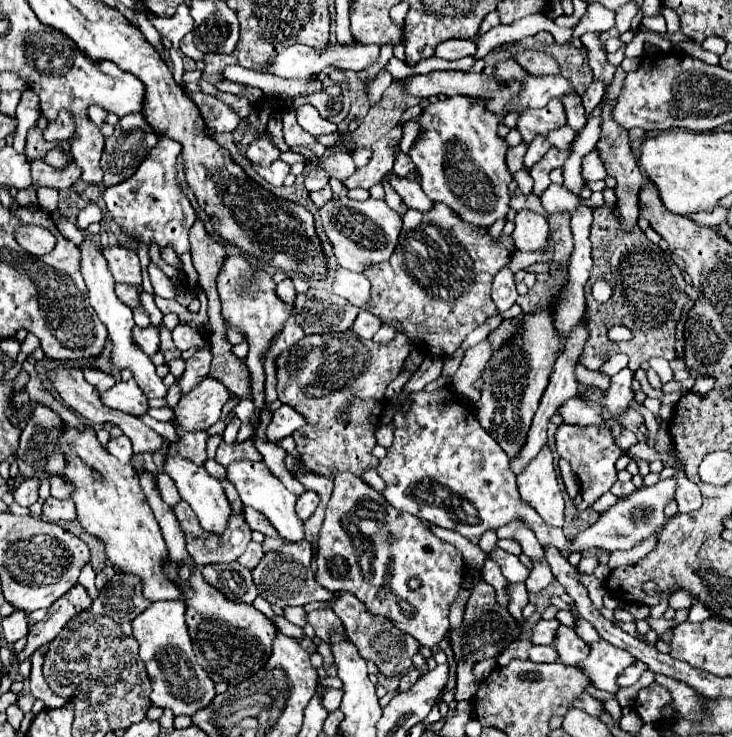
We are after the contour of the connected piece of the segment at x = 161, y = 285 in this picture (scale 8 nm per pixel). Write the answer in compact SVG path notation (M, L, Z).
M153 261L149 263L149 277L151 277L151 283L153 283L153 291L155 295L159 297L165 297L165 299L173 299L175 297L175 285L169 281L169 277L161 271L159 265L155 265Z

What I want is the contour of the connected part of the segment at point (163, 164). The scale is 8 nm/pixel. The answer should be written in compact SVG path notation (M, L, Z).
M159 135L157 147L149 151L143 159L141 167L125 179L125 183L117 183L117 187L107 187L103 193L109 215L121 225L123 233L139 235L143 243L157 243L161 249L171 245L179 255L191 249L189 245L189 227L195 221L195 209L191 207L187 195L179 187L177 181L177 157L181 153L181 143L169 139L167 135Z

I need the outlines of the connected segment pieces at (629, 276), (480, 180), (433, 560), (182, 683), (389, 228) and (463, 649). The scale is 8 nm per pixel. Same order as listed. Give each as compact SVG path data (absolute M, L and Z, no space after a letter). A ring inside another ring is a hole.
M599 207L593 211L591 223L591 247L593 247L593 267L589 283L585 285L587 299L587 329L591 333L579 363L587 369L599 369L611 355L629 355L629 369L637 371L643 361L651 357L663 357L667 361L677 359L675 355L675 325L681 317L685 305L685 281L681 269L675 265L669 251L661 251L653 245L643 231L635 225L633 231L623 231L619 225L619 215L615 209ZM605 279L613 287L613 297L607 303L597 303L591 295L595 281ZM613 325L625 325L633 331L633 339L625 343L611 343L607 331Z
M447 97L433 105L427 105L419 117L413 121L419 123L419 137L409 149L409 157L415 163L421 175L421 189L431 201L441 201L449 205L457 215L461 215L467 223L479 227L491 227L497 219L505 217L509 211L509 183L513 181L511 173L505 165L507 143L497 137L499 115L487 111L485 101L477 97Z
M341 473L335 475L335 487L325 507L325 521L319 533L315 575L317 583L321 583L325 589L353 593L361 603L365 603L369 613L391 619L397 629L413 635L423 647L435 647L449 631L449 605L463 585L465 565L457 549L435 537L431 529L421 523L421 519L391 507L385 497L377 493L371 485L367 485L361 477ZM365 543L369 545L369 567L359 565L361 557L367 555ZM407 603L413 607L413 613L407 613Z
M171 599L171 601L157 601L153 603L147 611L143 611L141 615L137 615L133 619L133 637L139 641L139 655L147 665L147 675L153 687L151 693L151 703L161 707L161 709L171 709L175 715L189 715L193 717L199 709L207 707L213 697L215 697L215 683L209 679L209 675L205 673L205 669L197 663L195 653L193 653L193 645L187 633L187 625L185 625L185 601L183 599Z
M333 197L323 207L319 207L323 231L333 245L333 255L337 263L349 271L365 271L373 263L383 263L391 257L399 233L401 233L401 215L387 207L385 201L353 201L349 197Z
M479 579L479 583L473 587L469 601L465 605L463 625L449 631L449 643L453 649L455 663L457 663L457 687L455 687L457 701L471 701L475 695L473 665L483 659L497 657L499 653L503 653L509 647L509 643L513 643L519 637L519 633L521 633L521 623L517 623L505 607L497 605L495 589L489 583L485 583L485 579Z

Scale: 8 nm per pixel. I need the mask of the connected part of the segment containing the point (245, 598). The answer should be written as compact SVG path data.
M237 561L205 565L203 577L207 583L219 589L227 599L237 603L253 603L255 597L259 595L249 569L241 567Z

